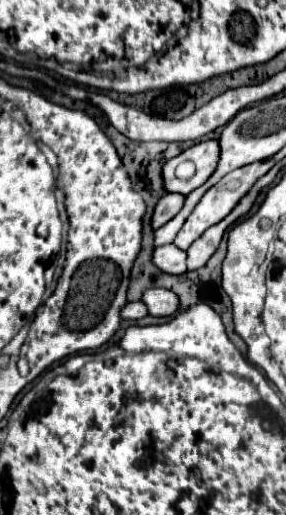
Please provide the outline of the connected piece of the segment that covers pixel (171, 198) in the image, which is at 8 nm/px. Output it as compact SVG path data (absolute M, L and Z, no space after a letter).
M173 192L173 194L165 194L165 196L159 200L159 204L155 206L153 220L151 220L153 228L159 228L159 226L163 226L165 222L169 222L171 218L175 218L177 210L183 208L185 198L187 198L185 194L177 194L177 192Z

